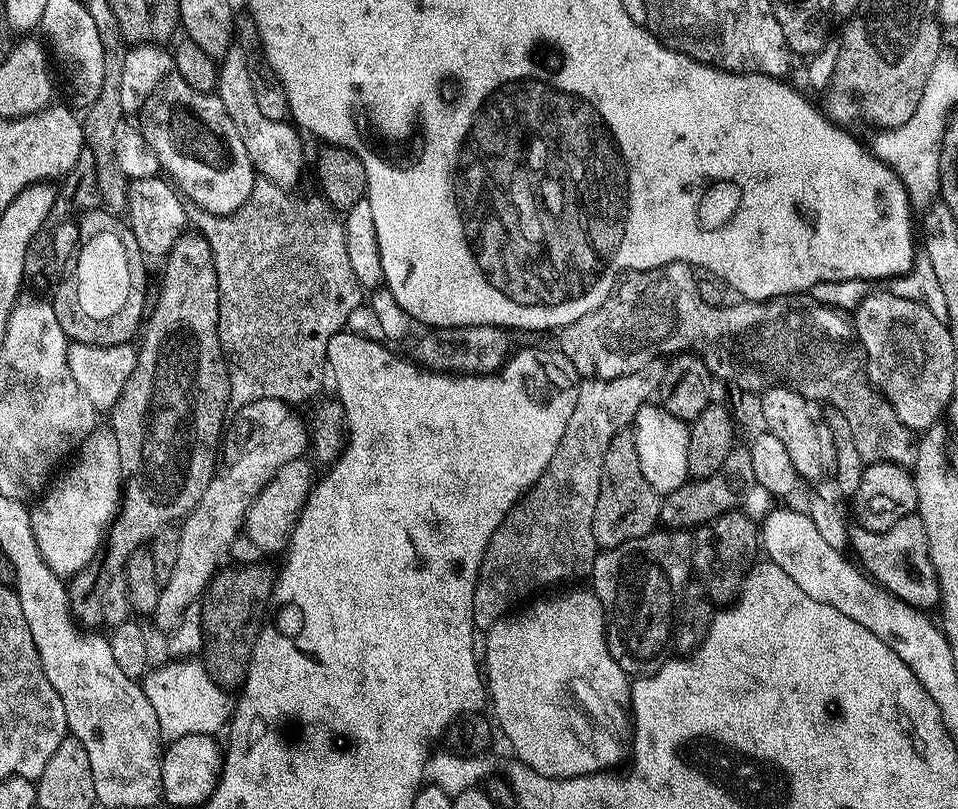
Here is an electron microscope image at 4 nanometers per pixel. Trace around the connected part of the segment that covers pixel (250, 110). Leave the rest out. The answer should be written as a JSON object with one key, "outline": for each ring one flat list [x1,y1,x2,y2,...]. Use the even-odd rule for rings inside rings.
{"outline":[[239,46,229,48,228,53,219,61,218,67,220,77,216,83,215,95,219,96,222,106,226,106,230,122,234,122,238,129,242,146,246,146,250,154,252,167,263,179,278,186,286,189,296,186,300,180,300,171,304,168,304,144,300,141,301,133,288,120,266,118,266,114,262,114,258,98,254,98,250,59,248,60,247,54]]}

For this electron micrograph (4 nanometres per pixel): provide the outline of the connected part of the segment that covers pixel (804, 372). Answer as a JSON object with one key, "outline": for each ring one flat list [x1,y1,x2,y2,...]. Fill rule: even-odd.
{"outline":[[797,294,794,296,776,296,772,300,744,300,736,302,740,304,728,304,725,308,715,308,712,304,707,304,706,301,700,300,696,304,696,348,695,355,701,360,717,381,725,380,728,384,733,384,736,388,741,388,744,392,757,392,763,394,770,388,793,388,798,394,802,394,806,399,829,404,829,409,841,412,846,418,846,422,850,422,851,433,854,436,854,443,858,446,858,453,862,459,868,464,877,464,878,462,890,462,891,464,902,464,911,466,916,461,916,440,912,429,907,428,905,424,900,422,900,419,894,414,894,410,888,404,887,400,877,392,871,384,868,383,866,375,866,361,864,359,864,349,860,347,853,325,850,323,843,311,827,308,825,304,817,304,811,298,805,298,803,295]]}

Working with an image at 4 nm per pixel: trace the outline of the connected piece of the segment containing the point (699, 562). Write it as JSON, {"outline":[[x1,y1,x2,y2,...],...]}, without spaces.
{"outline":[[733,510,701,524,692,536,692,568,704,585,708,596,716,602,731,602,740,591,746,570,758,560,761,547,757,521,752,521,744,510]]}

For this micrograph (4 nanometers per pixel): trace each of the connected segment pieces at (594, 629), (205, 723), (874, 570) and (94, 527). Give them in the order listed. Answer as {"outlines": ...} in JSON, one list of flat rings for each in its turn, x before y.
{"outlines":[[[572,592,566,596,556,596,553,600,540,600,537,604,529,603,523,610,509,614,503,620,494,622,494,626,487,629,485,640,482,640,482,672,486,677,486,692,492,695,492,712,495,723,504,731,510,747,516,751,515,756,521,763,530,766,543,776,558,777,560,779,574,778,575,776,588,776,591,772,601,772,615,767,620,756,614,743,610,742,610,732,618,732,618,742,627,747,630,742,632,722,630,719,630,705,632,702,632,689,630,687,629,673,614,662,608,649,608,638,604,627,604,608,595,592]],[[172,658,168,662,169,664,160,664,157,668,155,665,142,677,146,698,150,698,154,714,158,714,161,737,171,742,186,734,212,736,220,727,221,731,231,721,233,697,210,678,203,659]],[[856,526,850,532,850,546,864,559,863,567,867,573,889,595,897,596,911,608,921,610,932,610,928,608,941,603,940,582,930,558,926,530,920,532,920,528,896,528,896,532,893,532,888,528,885,532,872,532]],[[97,430,88,437,87,442,78,449,80,461,68,473,57,475,50,487,39,497,38,503,31,509,32,529,42,550,42,558,54,574,62,578,78,575,92,561,101,544,105,543,109,524,112,523,118,505,122,499,122,477,120,475,120,455,116,435,110,430]]]}

